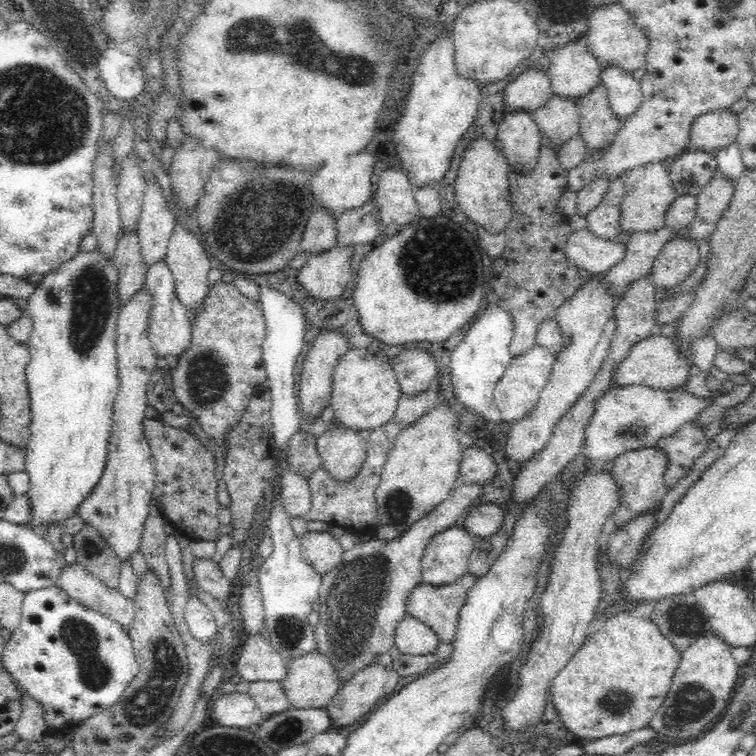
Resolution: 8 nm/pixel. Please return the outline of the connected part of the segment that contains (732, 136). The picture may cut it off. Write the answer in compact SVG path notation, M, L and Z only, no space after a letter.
M730 109L709 111L698 116L691 127L690 148L716 154L737 142L739 117Z

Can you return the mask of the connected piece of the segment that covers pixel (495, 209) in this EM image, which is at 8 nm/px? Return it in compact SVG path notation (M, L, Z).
M476 138L467 144L460 156L458 174L455 179L456 201L467 214L467 224L482 226L489 232L503 232L512 216L510 192L511 166L503 150L496 142L487 138Z

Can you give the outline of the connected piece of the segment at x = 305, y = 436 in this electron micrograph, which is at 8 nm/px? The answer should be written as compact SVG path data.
M300 429L288 444L289 469L300 471L309 478L309 474L322 466L322 457L318 452L316 437Z

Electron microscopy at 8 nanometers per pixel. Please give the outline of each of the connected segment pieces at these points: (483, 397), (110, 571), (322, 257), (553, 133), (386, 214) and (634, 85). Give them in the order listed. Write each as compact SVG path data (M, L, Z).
M489 302L484 314L470 325L464 335L450 353L450 375L454 384L453 392L466 408L480 414L486 420L500 422L501 412L494 400L494 390L498 380L506 372L512 360L510 343L514 334L514 317L504 307Z
M84 521L81 529L71 535L78 563L90 570L93 576L109 588L118 588L121 562L116 553L106 544L98 530Z
M341 246L308 255L307 262L301 266L300 282L302 288L316 298L336 298L348 286L352 278L350 266L354 256L353 246Z
M553 94L549 100L543 103L543 106L540 106L532 114L534 121L539 125L541 135L552 138L556 142L556 146L552 148L554 151L558 150L559 146L564 142L568 142L574 134L579 133L581 117L579 116L577 102L572 98Z
M388 168L375 176L373 200L378 205L384 227L392 222L404 227L408 222L420 218L415 187L410 183L409 174L402 169Z
M618 63L605 66L600 78L606 86L612 109L623 123L643 102L641 81Z

